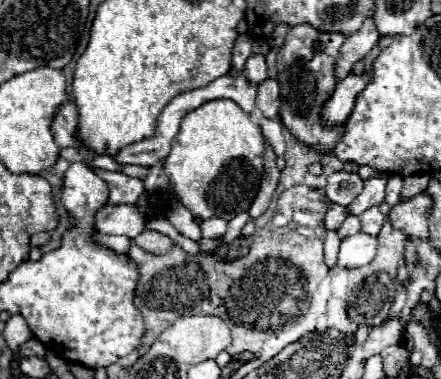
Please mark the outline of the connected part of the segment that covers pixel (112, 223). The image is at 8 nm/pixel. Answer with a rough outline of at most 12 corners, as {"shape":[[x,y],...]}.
{"shape":[[106,204],[96,214],[100,234],[136,238],[144,216],[134,204]]}

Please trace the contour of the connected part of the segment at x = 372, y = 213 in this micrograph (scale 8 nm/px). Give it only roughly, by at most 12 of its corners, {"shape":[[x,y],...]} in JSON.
{"shape":[[378,206],[360,214],[362,232],[378,236],[384,214]]}

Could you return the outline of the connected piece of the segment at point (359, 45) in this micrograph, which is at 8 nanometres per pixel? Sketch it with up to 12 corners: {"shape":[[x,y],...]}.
{"shape":[[372,18],[346,36],[334,64],[336,82],[376,46],[378,34]]}

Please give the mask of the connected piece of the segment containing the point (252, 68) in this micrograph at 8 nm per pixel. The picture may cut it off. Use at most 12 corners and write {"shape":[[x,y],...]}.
{"shape":[[250,54],[246,74],[252,82],[268,78],[266,60],[262,54]]}

